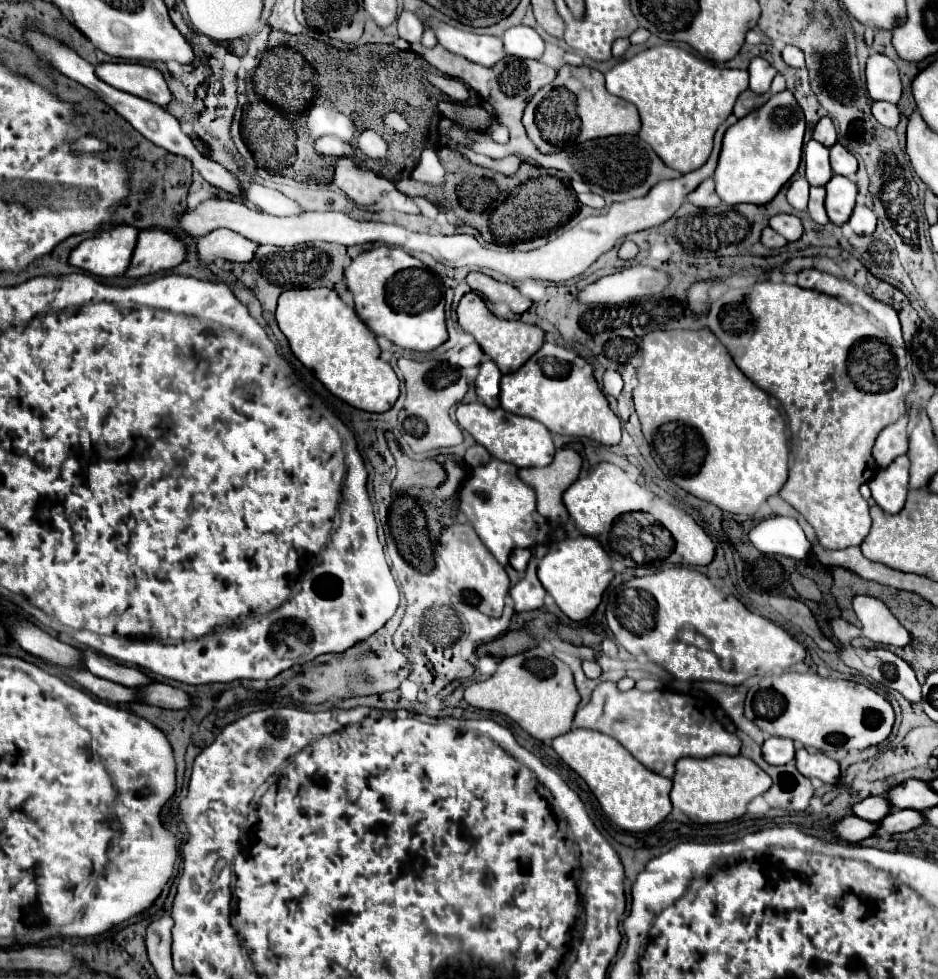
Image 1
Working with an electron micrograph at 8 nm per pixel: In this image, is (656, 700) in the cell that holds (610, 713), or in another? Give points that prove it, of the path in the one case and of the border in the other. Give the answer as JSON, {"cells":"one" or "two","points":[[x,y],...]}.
{"cells":"one","points":[[633,701]]}

